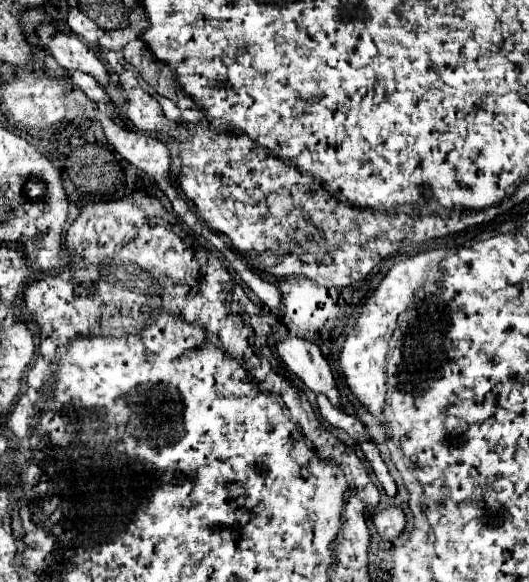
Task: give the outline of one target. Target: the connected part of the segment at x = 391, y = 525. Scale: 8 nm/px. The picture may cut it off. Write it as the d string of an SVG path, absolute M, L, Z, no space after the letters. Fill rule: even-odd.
M387 507L379 513L373 515L373 525L377 529L377 533L383 537L383 539L393 539L397 537L403 527L405 527L405 515L399 507Z

